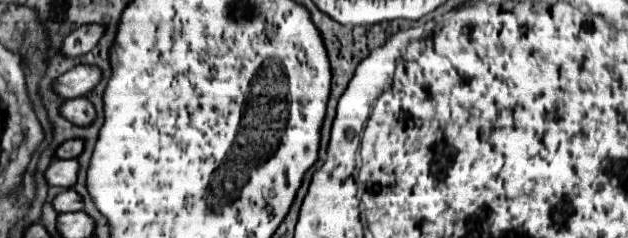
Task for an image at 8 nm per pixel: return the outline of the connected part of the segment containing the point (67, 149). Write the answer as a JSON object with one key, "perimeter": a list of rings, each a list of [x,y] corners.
{"perimeter":[[[69,140],[65,144],[61,144],[55,152],[57,158],[77,158],[83,150],[83,142],[81,140]]]}

